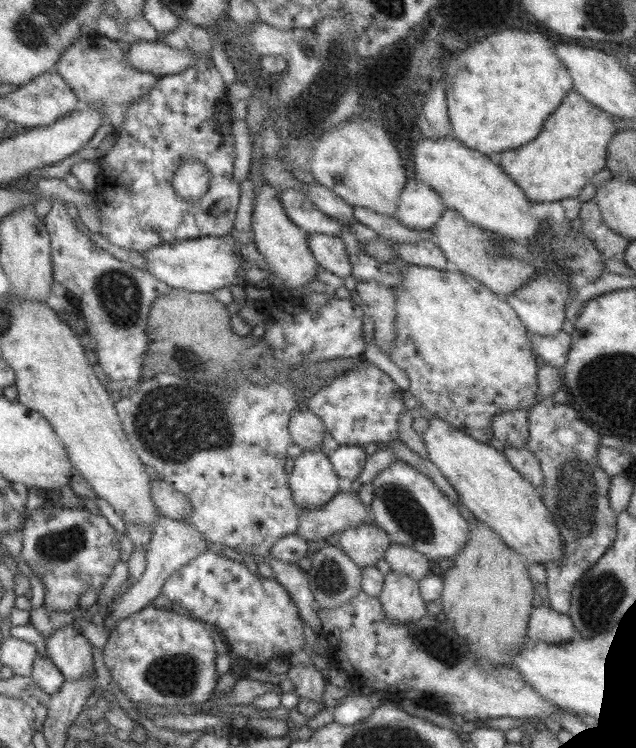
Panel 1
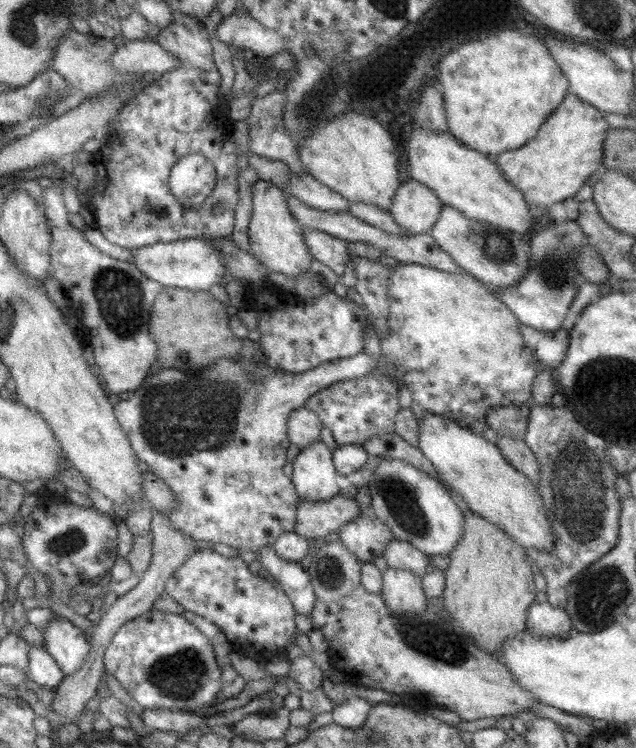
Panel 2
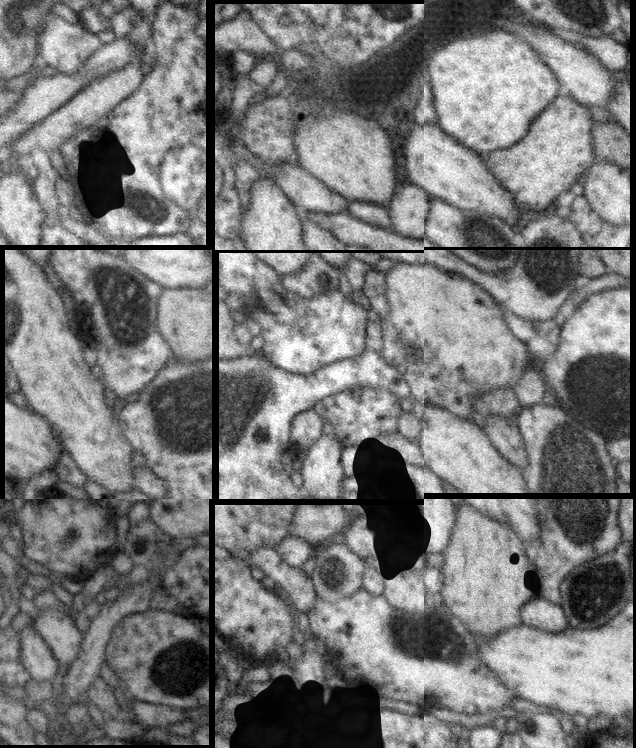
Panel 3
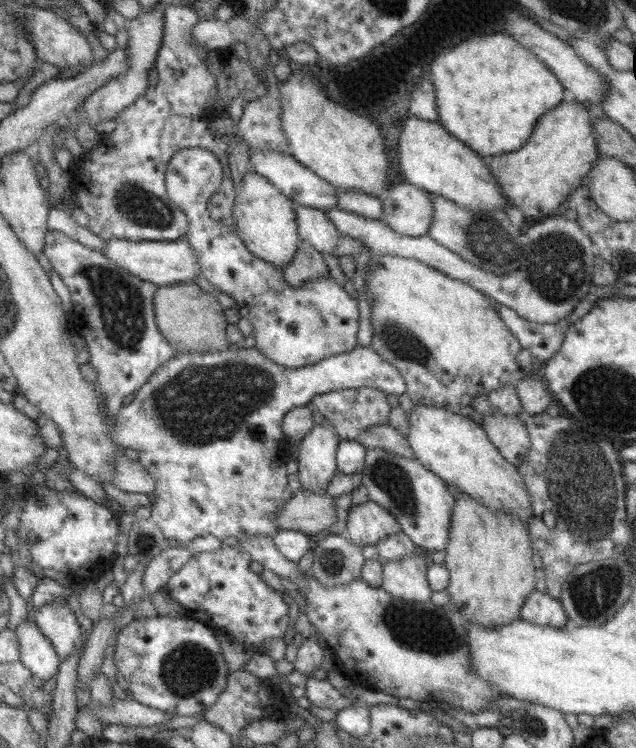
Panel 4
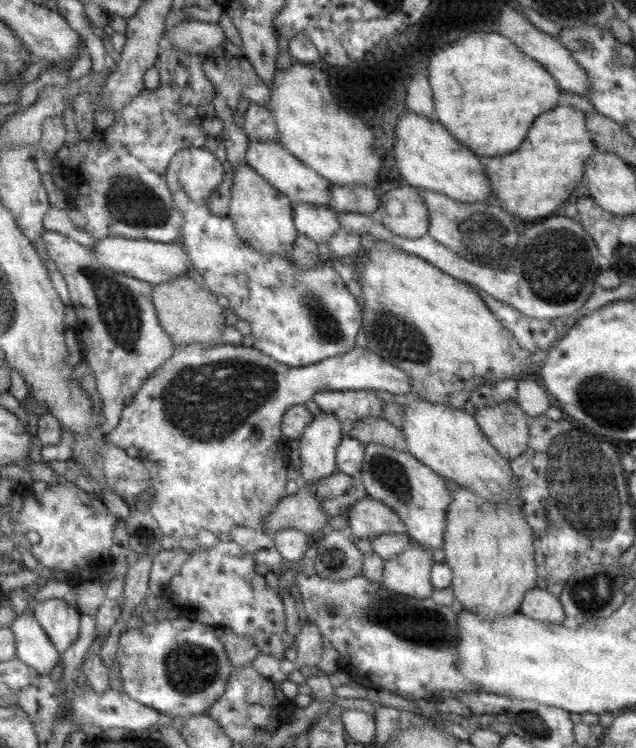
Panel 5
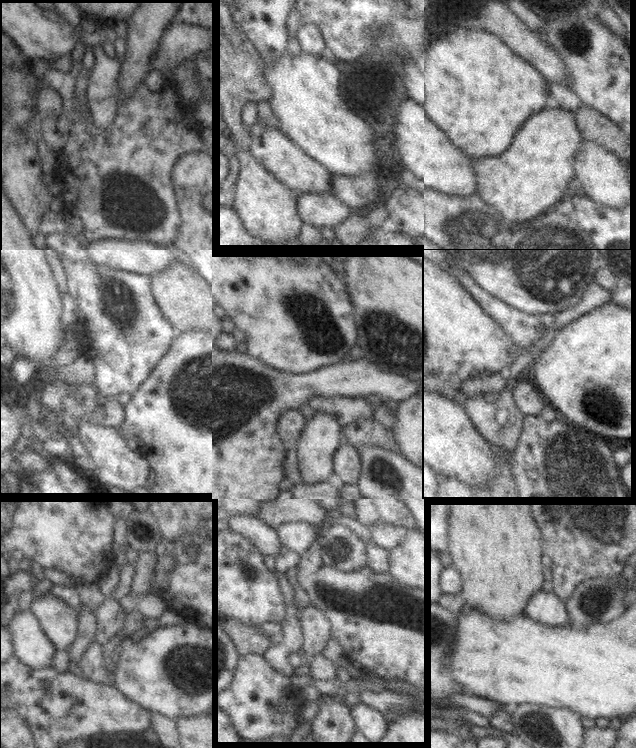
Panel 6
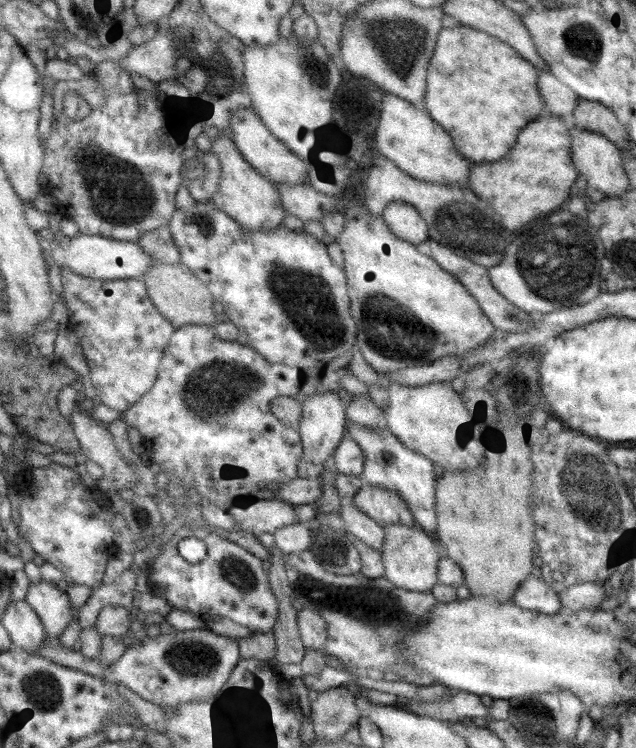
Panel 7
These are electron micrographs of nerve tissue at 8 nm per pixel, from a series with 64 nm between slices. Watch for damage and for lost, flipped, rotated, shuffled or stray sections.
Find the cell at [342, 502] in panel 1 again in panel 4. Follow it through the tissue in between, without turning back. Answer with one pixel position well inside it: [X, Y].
[307, 512]

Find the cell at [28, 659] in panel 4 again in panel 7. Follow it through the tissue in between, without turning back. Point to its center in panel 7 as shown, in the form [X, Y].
[23, 626]

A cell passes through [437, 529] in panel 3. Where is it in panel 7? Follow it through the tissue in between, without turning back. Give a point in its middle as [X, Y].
[388, 465]

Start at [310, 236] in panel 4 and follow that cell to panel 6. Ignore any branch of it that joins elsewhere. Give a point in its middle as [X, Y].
[320, 211]

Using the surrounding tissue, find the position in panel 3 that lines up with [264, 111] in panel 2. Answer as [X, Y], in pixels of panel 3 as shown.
[266, 115]

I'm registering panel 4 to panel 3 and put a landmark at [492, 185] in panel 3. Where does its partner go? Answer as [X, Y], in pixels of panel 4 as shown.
[499, 187]

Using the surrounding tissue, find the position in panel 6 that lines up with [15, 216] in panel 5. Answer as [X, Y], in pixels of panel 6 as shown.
[16, 219]

